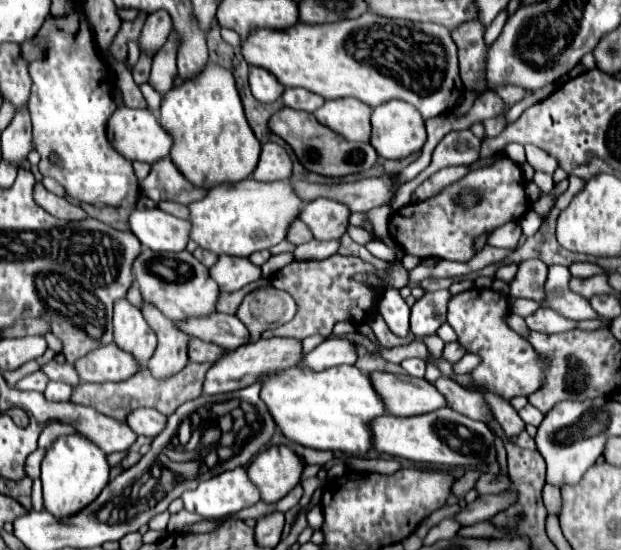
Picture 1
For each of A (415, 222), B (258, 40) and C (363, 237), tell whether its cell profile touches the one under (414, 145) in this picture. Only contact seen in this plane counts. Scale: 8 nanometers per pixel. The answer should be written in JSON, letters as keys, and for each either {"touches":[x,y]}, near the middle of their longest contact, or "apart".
{"A":"apart","B":{"touches":[405,102]},"C":"apart"}

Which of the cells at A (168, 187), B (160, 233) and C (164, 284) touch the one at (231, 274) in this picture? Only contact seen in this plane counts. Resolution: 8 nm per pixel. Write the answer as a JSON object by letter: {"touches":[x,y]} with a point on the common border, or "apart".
{"A":"apart","B":"apart","C":{"touches":[213,279]}}

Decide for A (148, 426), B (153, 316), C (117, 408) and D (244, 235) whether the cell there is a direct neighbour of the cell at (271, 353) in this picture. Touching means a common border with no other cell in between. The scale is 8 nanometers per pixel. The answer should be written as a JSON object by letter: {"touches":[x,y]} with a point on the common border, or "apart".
{"A":"apart","B":"apart","C":{"touches":[204,378]},"D":"apart"}

